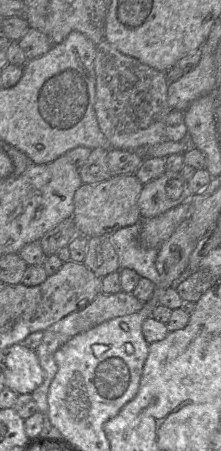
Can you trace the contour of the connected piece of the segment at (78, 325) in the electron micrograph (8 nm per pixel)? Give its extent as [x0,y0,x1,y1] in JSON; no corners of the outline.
[31,290,144,415]

